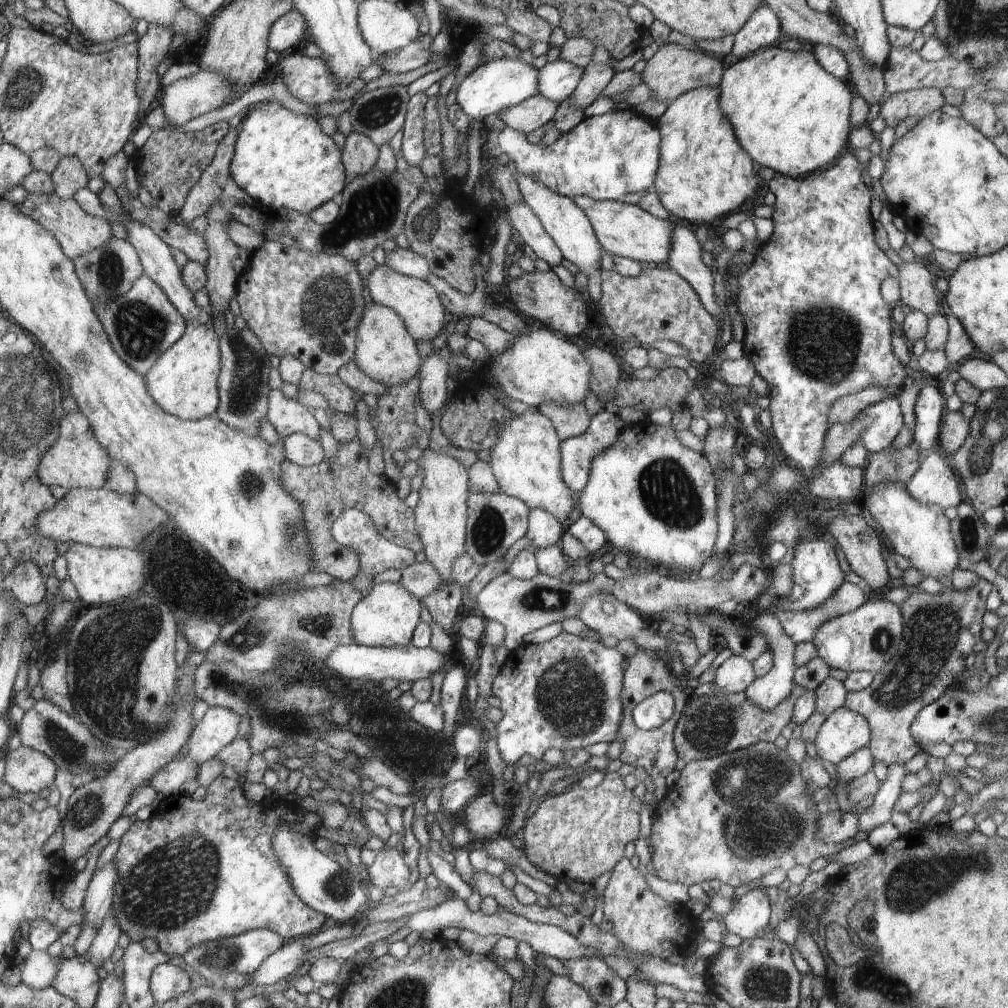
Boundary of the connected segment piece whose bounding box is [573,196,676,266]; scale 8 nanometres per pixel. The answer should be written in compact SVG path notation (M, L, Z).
M576 196L574 202L589 216L590 223L601 246L607 254L625 257L647 266L660 266L669 261L674 248L674 230L672 220L657 218L644 208L619 201L596 201L589 197Z

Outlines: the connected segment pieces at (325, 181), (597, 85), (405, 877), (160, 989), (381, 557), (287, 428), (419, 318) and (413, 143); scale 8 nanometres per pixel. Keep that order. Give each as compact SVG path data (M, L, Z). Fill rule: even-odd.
M281 100L265 101L248 110L238 128L238 140L230 164L229 174L235 184L255 202L275 210L300 212L309 216L318 206L338 199L349 181L349 174L343 162L344 154L334 143L332 136L325 134L316 118L296 114L284 106Z
M590 62L585 68L585 75L581 79L581 85L574 90L571 95L570 104L584 112L585 108L591 106L604 92L604 88L614 77L615 70L612 67L602 64Z
M384 842L384 846L377 851L376 861L369 867L369 880L376 886L380 885L381 889L392 886L402 891L409 887L411 872L404 862L401 848L386 844Z
M161 963L152 972L150 992L156 1003L166 1003L191 988L190 974L171 963Z
M346 510L341 517L338 517L336 524L333 526L333 535L338 543L356 551L360 556L361 573L358 576L366 575L374 578L374 572L382 572L382 570L391 568L402 571L415 562L415 553L412 550L388 542L376 530L370 516L360 512L360 510Z
M281 390L268 392L268 413L266 419L275 428L278 435L286 439L286 436L300 432L308 438L319 440L320 425L319 416L302 406L297 399L284 396Z
M377 265L371 272L366 285L373 302L396 311L404 320L405 326L409 328L410 335L418 342L428 340L432 343L432 340L436 340L436 336L439 336L438 332L444 328L444 322L446 322L444 306L438 300L436 290L424 279L402 275L390 266Z
M425 92L411 96L402 128L404 130L402 140L404 160L414 167L420 167L420 162L427 155L424 148L424 124L428 100Z

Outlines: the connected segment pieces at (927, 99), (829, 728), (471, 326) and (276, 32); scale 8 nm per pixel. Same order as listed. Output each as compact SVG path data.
M920 88L892 94L883 101L879 116L884 118L886 127L896 128L906 118L922 118L940 110L946 104L938 88Z
M841 707L826 717L814 746L822 761L836 766L850 754L869 747L870 740L871 730L866 718Z
M469 317L468 320L468 338L484 344L491 356L498 356L498 352L506 350L512 344L512 334L502 330L500 326L479 317Z
M295 9L280 18L270 30L269 50L280 57L293 50L294 45L307 38L306 22L306 18Z

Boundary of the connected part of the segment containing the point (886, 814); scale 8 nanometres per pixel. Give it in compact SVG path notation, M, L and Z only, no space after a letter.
M904 764L888 766L888 774L882 783L878 794L874 797L874 804L870 810L858 815L860 818L859 832L871 832L883 823L890 822L893 807L897 800L903 797L901 784L909 773Z

